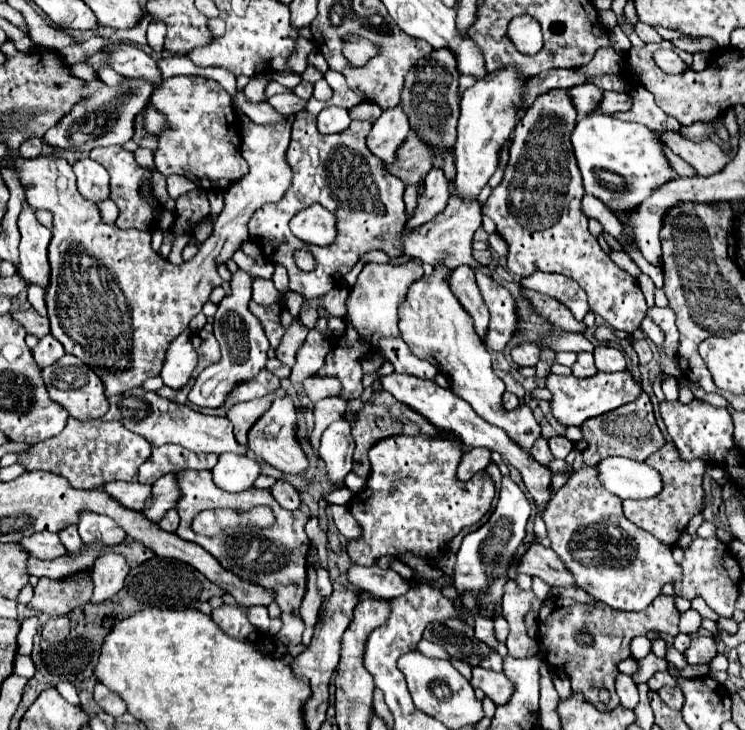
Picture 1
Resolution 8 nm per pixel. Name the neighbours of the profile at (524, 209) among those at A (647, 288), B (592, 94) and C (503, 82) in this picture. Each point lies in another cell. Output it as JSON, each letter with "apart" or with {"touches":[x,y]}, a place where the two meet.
{"A":{"touches":[642,292]},"B":{"touches":[571,103]},"C":{"touches":[513,128]}}

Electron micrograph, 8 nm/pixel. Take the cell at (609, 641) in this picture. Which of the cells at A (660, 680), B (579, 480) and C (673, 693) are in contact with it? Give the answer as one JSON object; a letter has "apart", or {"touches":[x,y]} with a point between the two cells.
{"A":"apart","B":{"touches":[630,610]},"C":"apart"}

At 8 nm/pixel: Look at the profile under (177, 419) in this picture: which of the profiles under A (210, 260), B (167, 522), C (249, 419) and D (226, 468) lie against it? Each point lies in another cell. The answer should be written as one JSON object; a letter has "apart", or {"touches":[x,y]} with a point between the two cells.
{"A":{"touches":[123,391]},"B":"apart","C":{"touches":[233,433]},"D":{"touches":[232,452]}}

